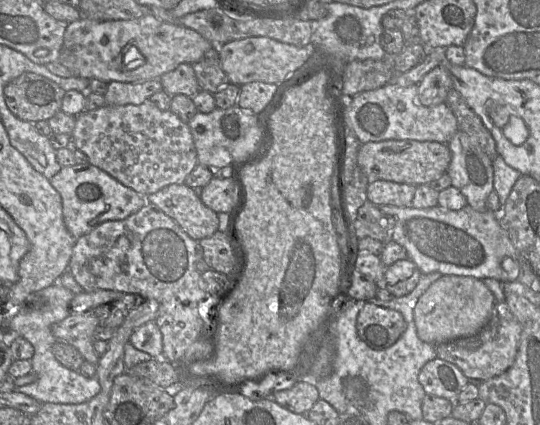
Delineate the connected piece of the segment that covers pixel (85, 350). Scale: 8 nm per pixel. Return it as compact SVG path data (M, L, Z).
M91 309L83 313L70 314L52 326L52 333L57 341L64 341L74 346L86 361L97 365L100 357L93 343L94 333L98 326L99 319Z

